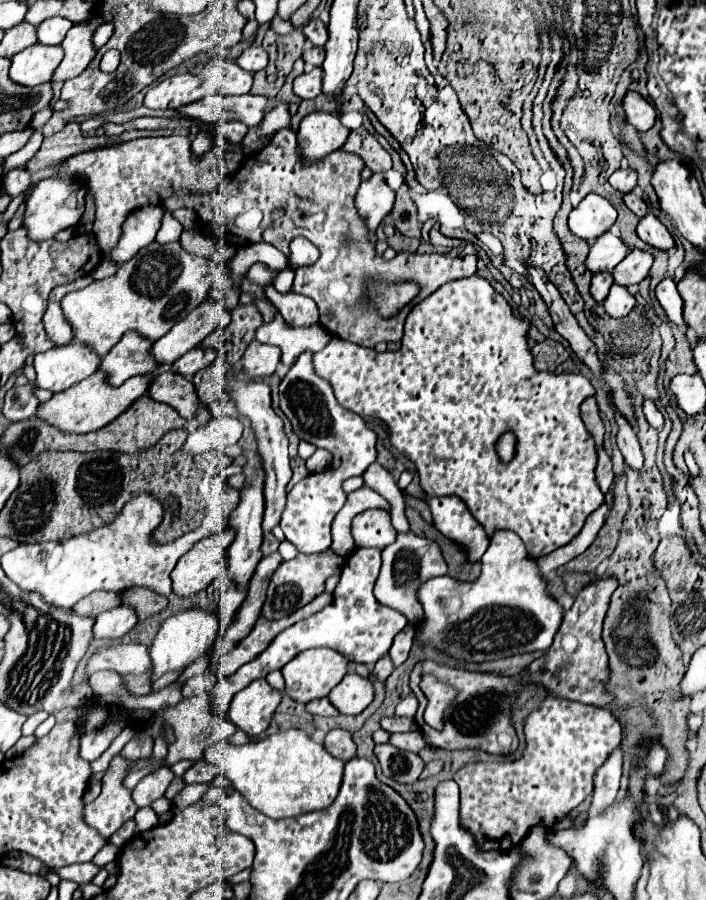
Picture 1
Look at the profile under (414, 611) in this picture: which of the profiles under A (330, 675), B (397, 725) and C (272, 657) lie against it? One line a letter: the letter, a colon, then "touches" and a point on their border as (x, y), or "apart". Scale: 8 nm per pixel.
A: apart
B: apart
C: touches (378, 600)

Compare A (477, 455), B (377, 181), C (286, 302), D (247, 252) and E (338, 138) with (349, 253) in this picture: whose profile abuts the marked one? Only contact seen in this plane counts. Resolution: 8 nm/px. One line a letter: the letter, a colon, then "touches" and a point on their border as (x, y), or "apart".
A: touches (427, 297)
B: touches (358, 212)
C: touches (313, 300)
D: touches (264, 242)
E: touches (311, 162)

